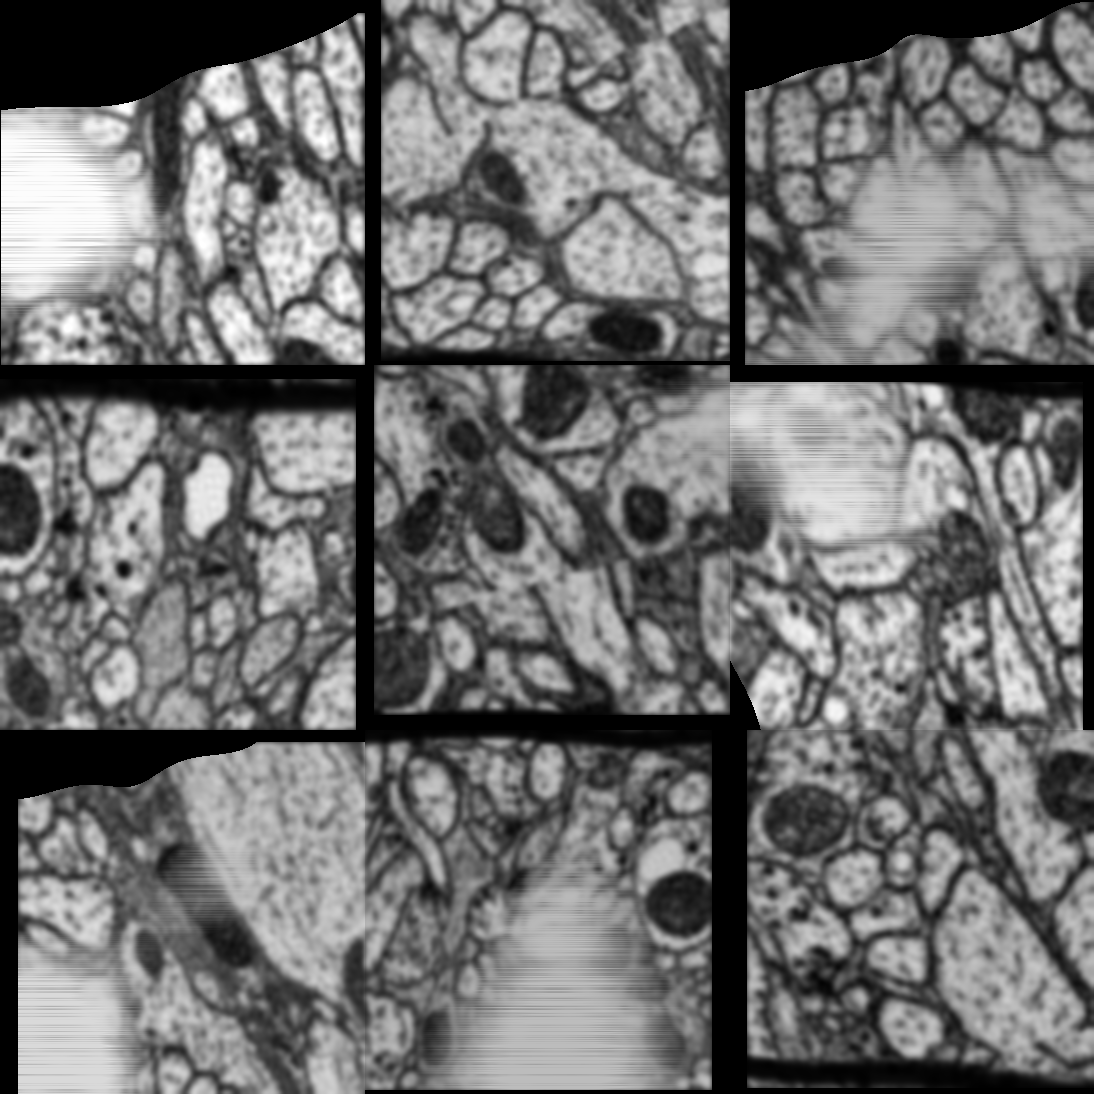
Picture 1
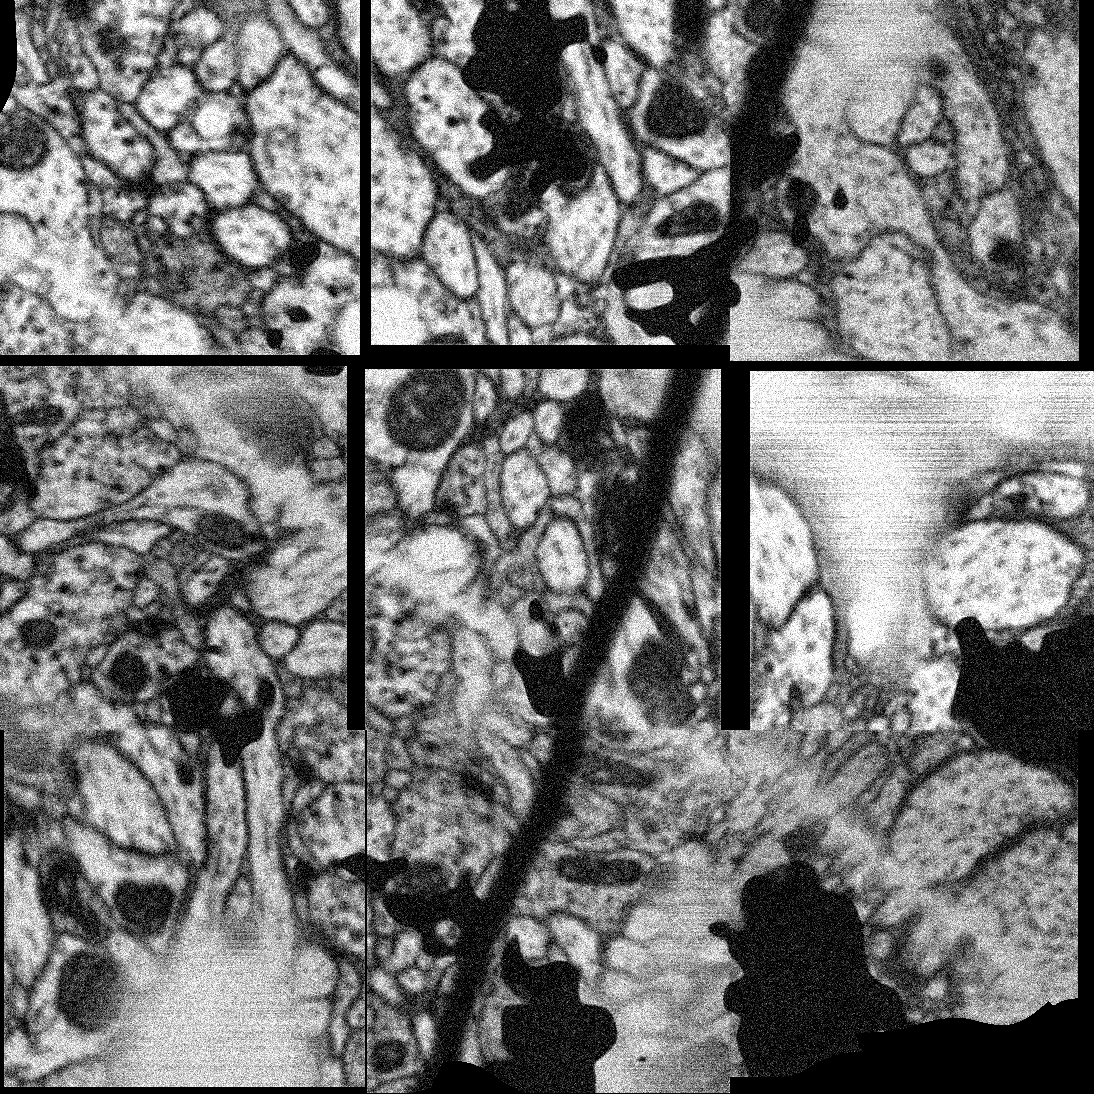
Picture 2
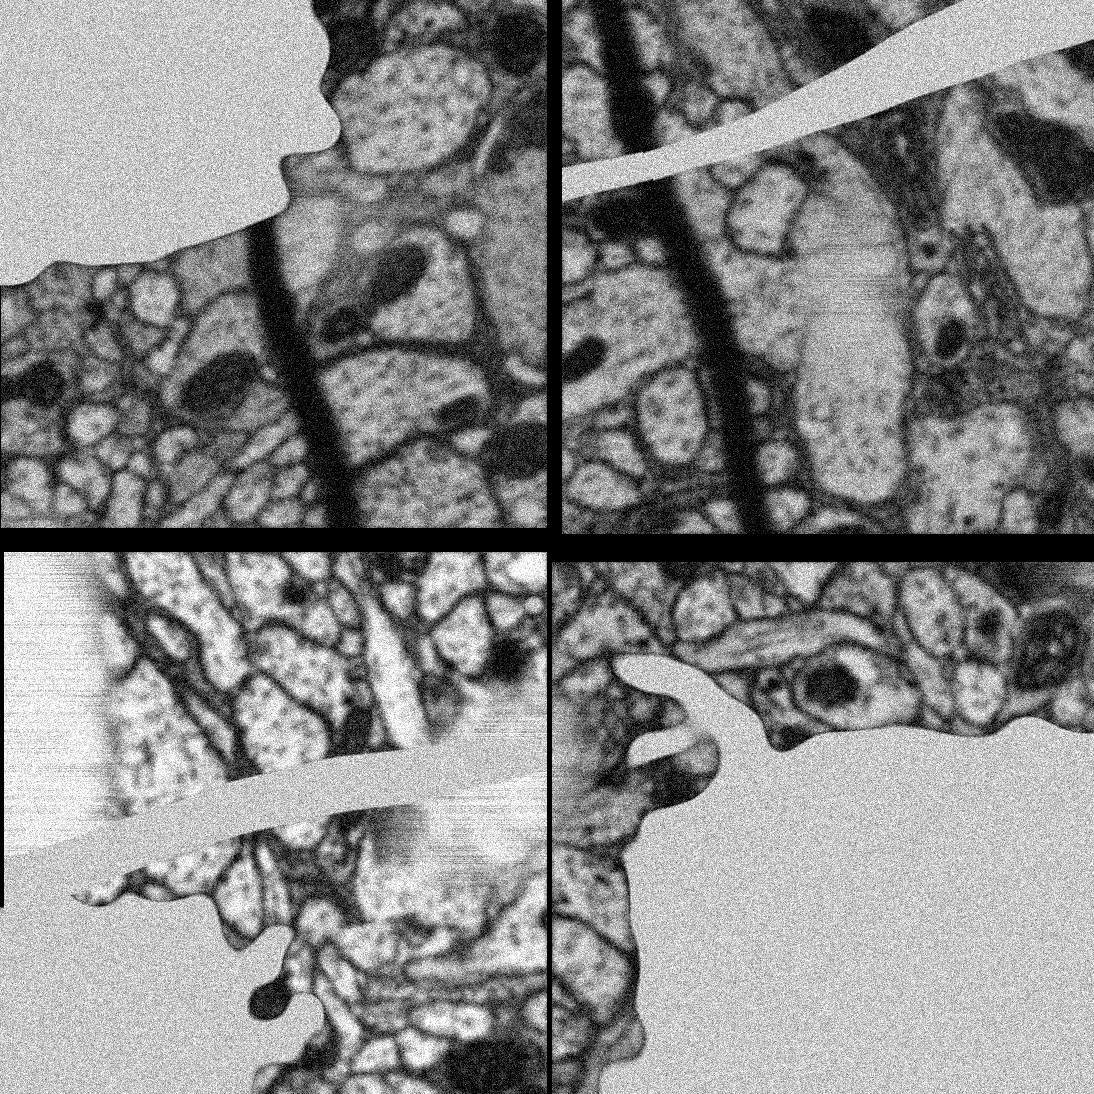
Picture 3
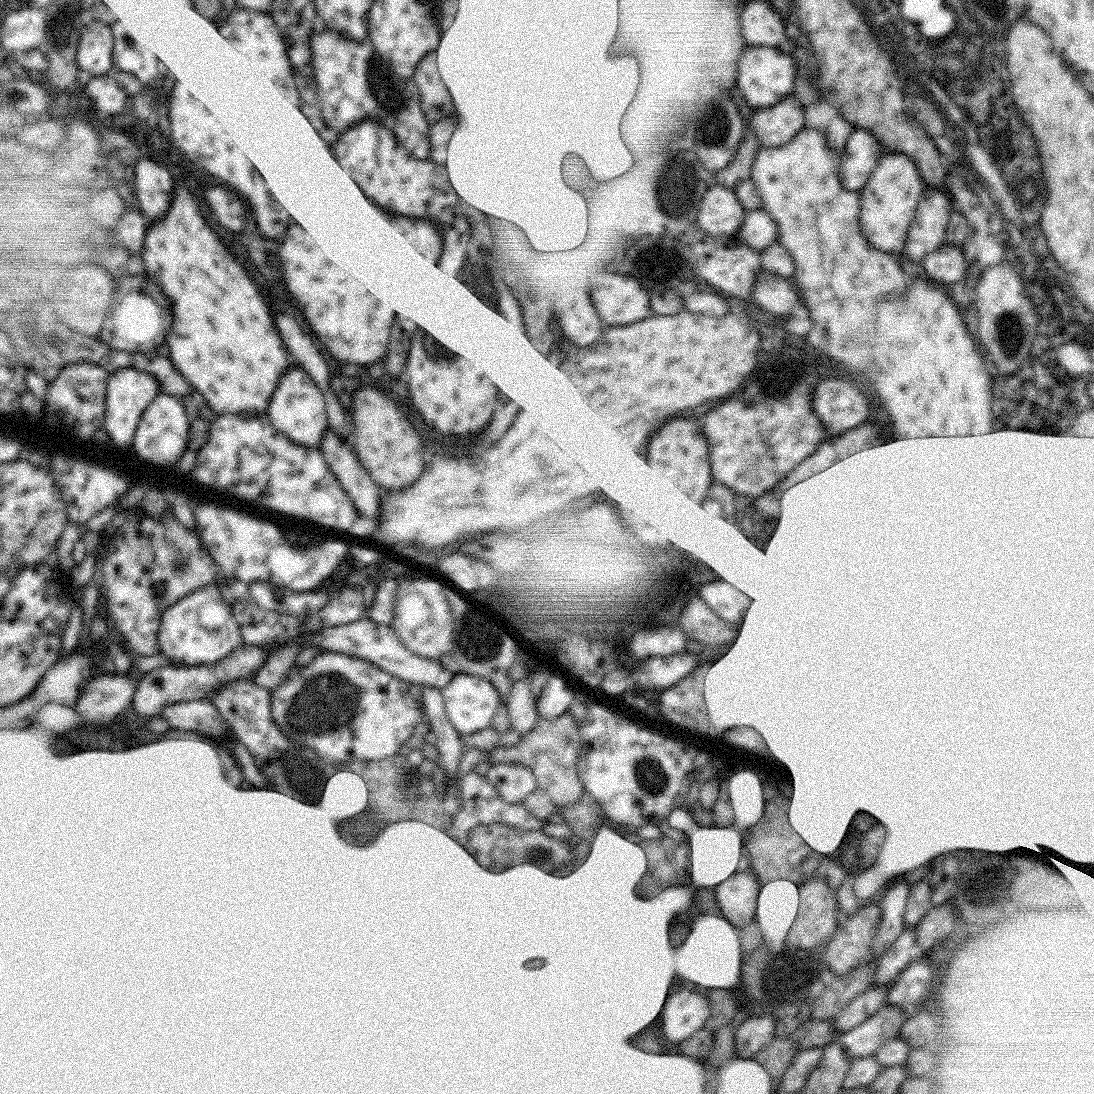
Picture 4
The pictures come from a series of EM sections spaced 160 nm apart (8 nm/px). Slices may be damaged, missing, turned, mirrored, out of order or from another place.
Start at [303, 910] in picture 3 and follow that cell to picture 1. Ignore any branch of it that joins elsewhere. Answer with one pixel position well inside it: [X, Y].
[510, 605]

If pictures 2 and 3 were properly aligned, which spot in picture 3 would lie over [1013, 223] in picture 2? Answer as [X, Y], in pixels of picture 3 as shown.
[962, 323]

